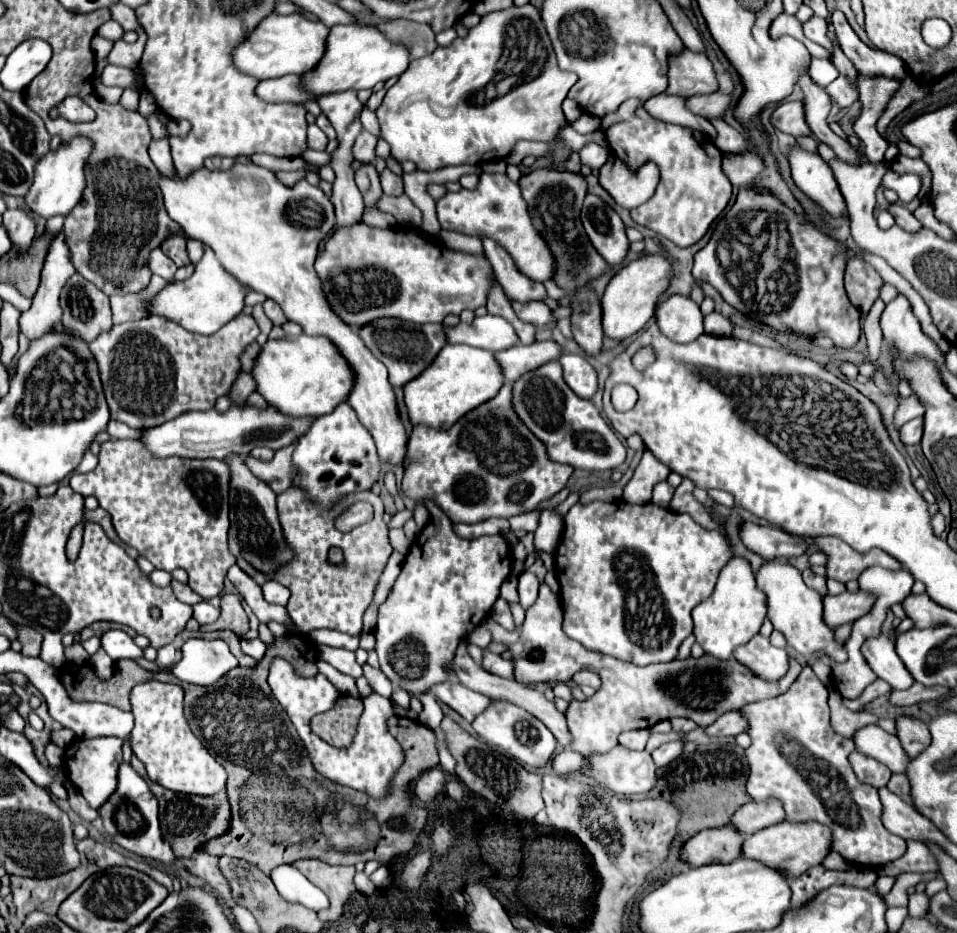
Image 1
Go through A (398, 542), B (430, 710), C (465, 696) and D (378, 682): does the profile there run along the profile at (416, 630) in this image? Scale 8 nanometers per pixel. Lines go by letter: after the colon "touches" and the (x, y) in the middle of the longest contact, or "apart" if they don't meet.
A: touches (409, 548)
B: touches (422, 693)
C: touches (442, 683)
D: touches (386, 676)

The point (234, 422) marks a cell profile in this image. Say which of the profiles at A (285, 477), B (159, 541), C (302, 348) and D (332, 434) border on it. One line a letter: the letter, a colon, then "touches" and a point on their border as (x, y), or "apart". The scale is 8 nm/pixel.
A: touches (284, 445)
B: touches (175, 456)
C: touches (287, 414)
D: touches (307, 430)

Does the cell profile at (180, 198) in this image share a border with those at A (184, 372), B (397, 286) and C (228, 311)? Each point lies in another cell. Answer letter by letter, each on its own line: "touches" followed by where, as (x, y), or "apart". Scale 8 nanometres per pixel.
A: apart
B: touches (327, 300)
C: touches (223, 266)

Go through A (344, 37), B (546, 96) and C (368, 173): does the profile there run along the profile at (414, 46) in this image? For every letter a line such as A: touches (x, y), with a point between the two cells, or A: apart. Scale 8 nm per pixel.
A: touches (389, 40)
B: touches (424, 55)
C: apart

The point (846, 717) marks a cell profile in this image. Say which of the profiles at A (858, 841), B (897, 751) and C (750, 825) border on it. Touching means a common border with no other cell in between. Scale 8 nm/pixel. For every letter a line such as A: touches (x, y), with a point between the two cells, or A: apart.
A: touches (830, 718)
B: touches (877, 725)
C: apart

